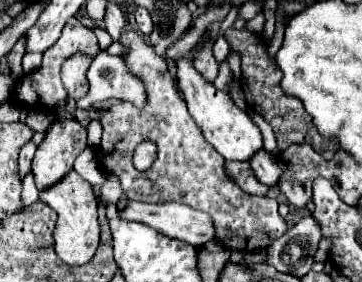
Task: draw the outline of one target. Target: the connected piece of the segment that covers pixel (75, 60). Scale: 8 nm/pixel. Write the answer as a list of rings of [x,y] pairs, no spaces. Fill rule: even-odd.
[[[75,53],[61,67],[61,79],[63,79],[63,85],[71,99],[81,99],[87,93],[89,83],[87,83],[85,73],[87,73],[91,61],[93,61],[93,57],[85,55],[85,53]]]

